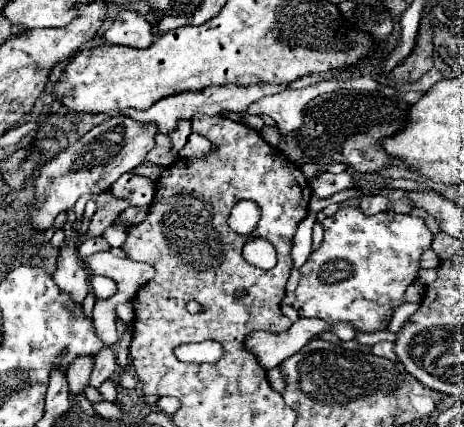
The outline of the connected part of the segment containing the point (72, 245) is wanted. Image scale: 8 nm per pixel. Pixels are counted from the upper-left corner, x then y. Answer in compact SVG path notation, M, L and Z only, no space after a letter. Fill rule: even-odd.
M79 238L67 240L67 246L61 248L61 258L57 262L57 270L53 274L53 280L61 290L65 290L77 306L83 304L89 288L87 288L87 276L81 266L81 260L77 258L77 248L79 248Z

